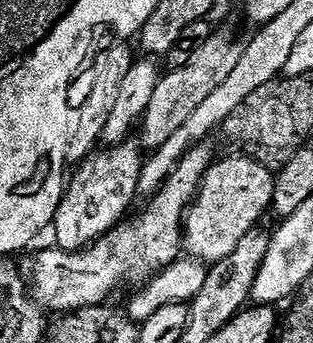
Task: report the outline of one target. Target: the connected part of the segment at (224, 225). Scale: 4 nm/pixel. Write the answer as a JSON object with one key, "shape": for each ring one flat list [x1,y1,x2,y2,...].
{"shape":[[234,154,227,160,211,163,206,169,206,175,202,177,201,185,190,202,189,208,184,213,184,248,190,251,198,260,207,260,207,265,213,265,218,260,232,254,240,240,248,234,252,228,259,227,261,218,265,212,271,211,274,202,274,177,273,171,269,172,264,165,250,154]]}

